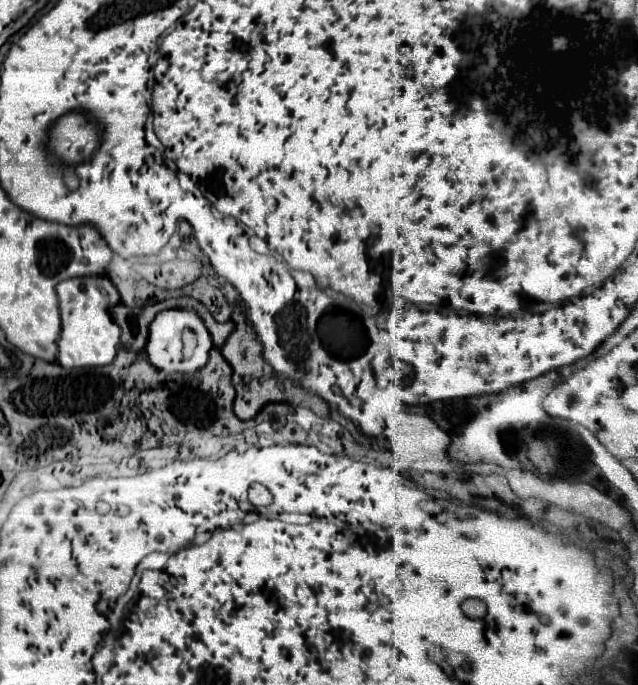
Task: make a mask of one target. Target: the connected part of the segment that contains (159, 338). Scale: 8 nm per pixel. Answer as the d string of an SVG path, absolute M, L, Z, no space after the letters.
M168 309L156 315L156 319L150 325L150 337L148 337L148 359L154 367L166 373L182 371L182 373L194 373L196 369L204 367L208 361L208 351L212 349L212 339L200 317L186 309Z

